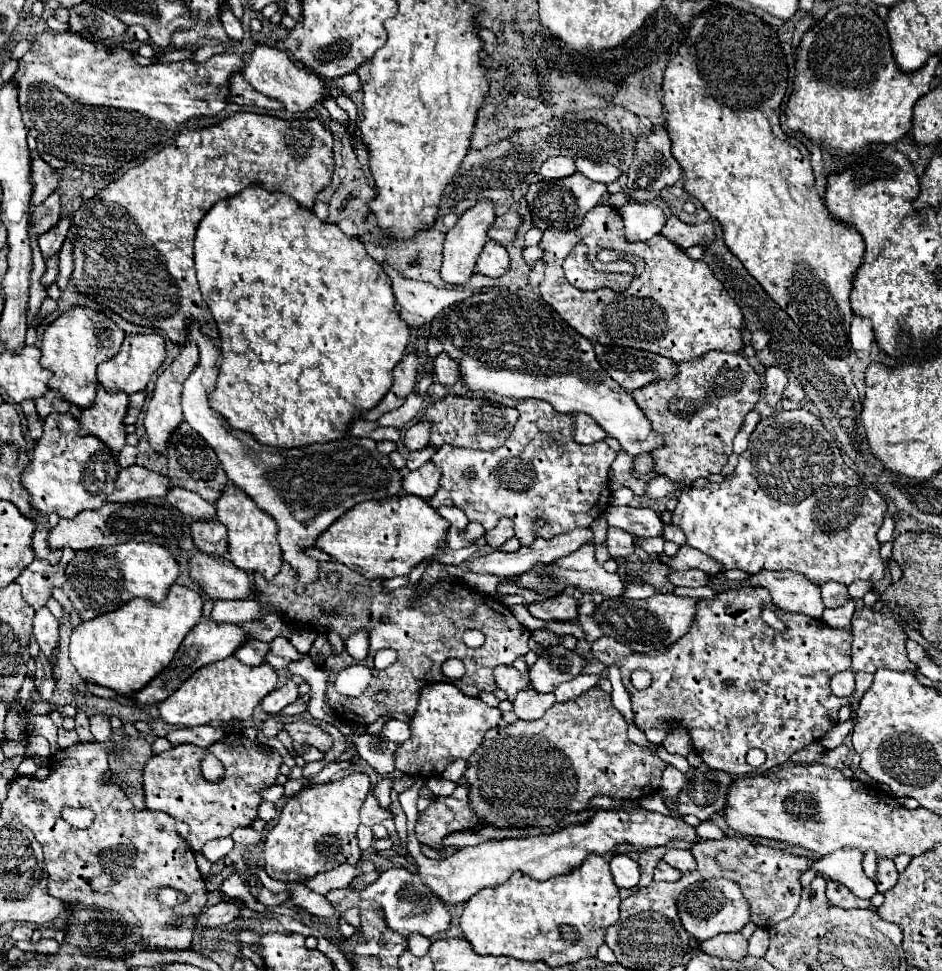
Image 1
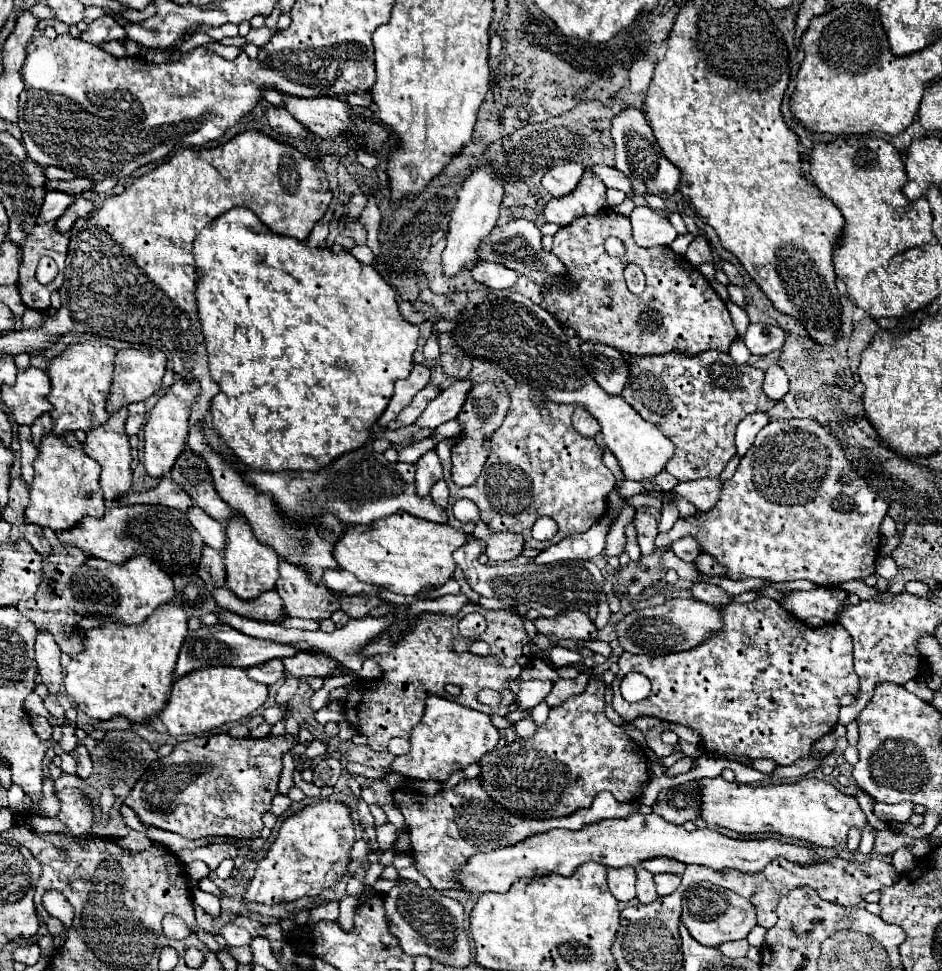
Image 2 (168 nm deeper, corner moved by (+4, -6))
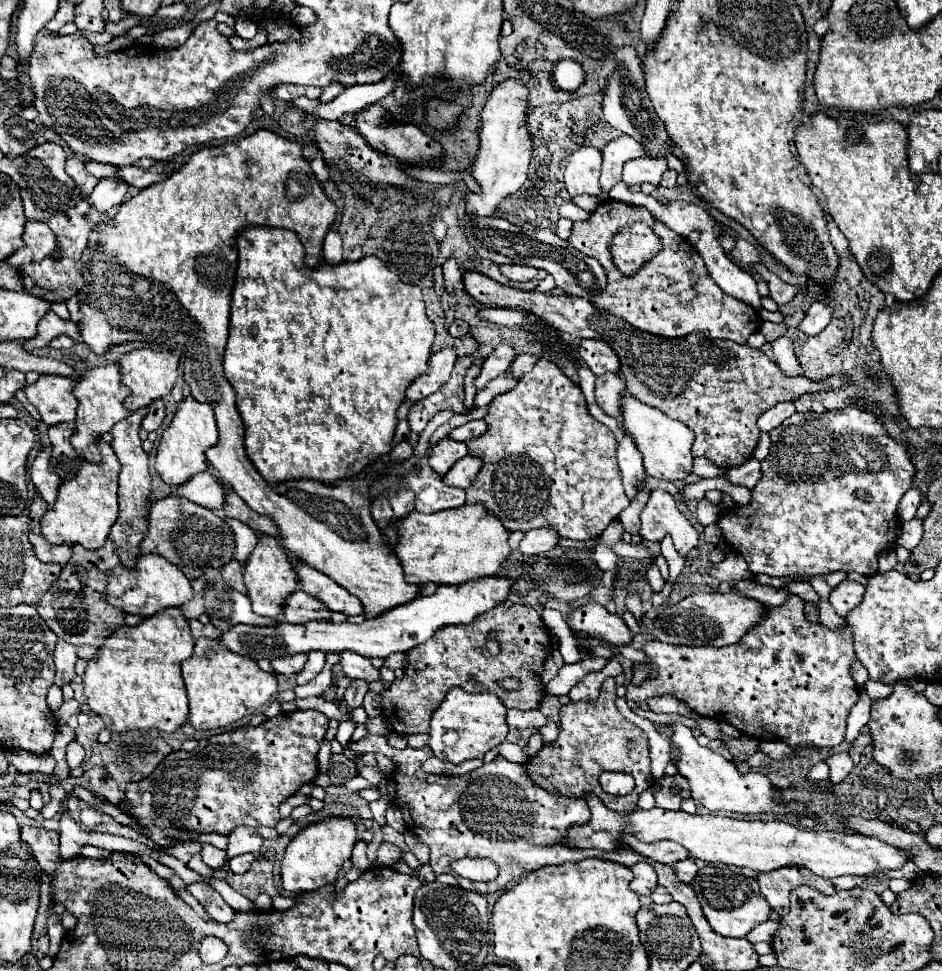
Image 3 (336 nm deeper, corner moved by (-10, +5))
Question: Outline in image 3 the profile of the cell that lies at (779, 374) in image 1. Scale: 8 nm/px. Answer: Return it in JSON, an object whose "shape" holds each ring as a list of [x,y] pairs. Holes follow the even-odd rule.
{"shape":[[[781,337],[773,343],[773,355],[775,355],[775,361],[777,365],[781,367],[783,373],[787,373],[789,377],[795,377],[799,373],[803,373],[795,353],[793,353],[793,341],[787,339],[787,337]]]}

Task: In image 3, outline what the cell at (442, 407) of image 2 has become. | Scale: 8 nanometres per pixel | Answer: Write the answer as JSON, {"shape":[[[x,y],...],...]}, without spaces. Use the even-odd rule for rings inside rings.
{"shape":[[[507,343],[497,345],[493,349],[493,353],[485,359],[481,375],[475,379],[477,389],[483,389],[491,379],[495,379],[497,375],[501,375],[515,359],[517,359],[517,353],[515,353],[515,349],[511,345],[507,345]]]}

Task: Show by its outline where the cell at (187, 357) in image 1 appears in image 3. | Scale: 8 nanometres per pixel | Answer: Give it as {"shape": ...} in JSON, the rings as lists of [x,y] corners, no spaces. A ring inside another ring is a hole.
{"shape":[[[187,397],[179,403],[179,409],[171,421],[171,425],[165,429],[163,439],[159,441],[157,447],[157,457],[155,457],[155,469],[159,477],[171,485],[179,487],[187,483],[193,475],[199,471],[207,469],[207,459],[205,451],[217,443],[217,425],[213,417],[213,409],[207,403],[199,403],[193,397]]]}

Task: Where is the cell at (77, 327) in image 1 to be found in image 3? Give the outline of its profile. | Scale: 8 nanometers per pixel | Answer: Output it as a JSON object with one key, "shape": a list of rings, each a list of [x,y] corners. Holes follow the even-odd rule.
{"shape":[[[109,363],[107,367],[97,367],[93,371],[87,371],[77,381],[77,385],[75,385],[75,397],[79,399],[77,419],[75,419],[77,433],[71,437],[71,445],[85,461],[89,461],[89,463],[101,461],[101,453],[95,447],[95,443],[103,433],[109,433],[115,423],[119,423],[121,419],[125,419],[129,415],[129,411],[123,407],[123,401],[127,395],[129,395],[129,389],[121,385],[121,373],[119,373],[117,363]]]}

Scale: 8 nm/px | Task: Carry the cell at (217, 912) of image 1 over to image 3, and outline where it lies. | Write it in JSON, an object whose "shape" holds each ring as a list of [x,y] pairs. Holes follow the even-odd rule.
{"shape":[[[329,817],[317,825],[305,827],[287,847],[285,859],[281,863],[281,879],[283,887],[289,893],[305,893],[305,891],[317,891],[327,883],[333,883],[337,879],[339,869],[347,859],[351,859],[353,845],[357,841],[357,829],[351,819],[339,819]]]}

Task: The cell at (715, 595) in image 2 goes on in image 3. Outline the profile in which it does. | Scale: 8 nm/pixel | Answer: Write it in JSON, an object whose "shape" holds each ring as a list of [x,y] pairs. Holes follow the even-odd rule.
{"shape":[[[737,581],[735,583],[735,589],[751,599],[757,599],[769,607],[777,607],[777,605],[783,605],[783,601],[787,601],[789,593],[785,589],[775,589],[775,587],[767,587],[767,585],[753,585],[749,581]]]}

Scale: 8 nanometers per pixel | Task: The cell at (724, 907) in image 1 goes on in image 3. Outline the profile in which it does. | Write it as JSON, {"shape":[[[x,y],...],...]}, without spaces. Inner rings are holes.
{"shape":[[[703,867],[695,875],[691,883],[695,895],[703,907],[703,913],[709,925],[723,937],[745,937],[759,923],[767,921],[771,915],[771,905],[761,895],[761,889],[753,877],[745,877],[743,873],[735,873],[731,869]]]}

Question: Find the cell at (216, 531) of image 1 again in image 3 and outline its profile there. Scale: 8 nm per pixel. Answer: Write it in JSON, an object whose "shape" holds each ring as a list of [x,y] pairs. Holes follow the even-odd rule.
{"shape":[[[229,561],[223,569],[221,569],[221,575],[223,575],[223,579],[225,579],[225,583],[229,585],[229,587],[233,587],[233,589],[237,589],[237,591],[241,591],[241,593],[245,593],[247,589],[245,589],[245,585],[243,585],[243,567],[241,567],[241,563],[239,561]]]}

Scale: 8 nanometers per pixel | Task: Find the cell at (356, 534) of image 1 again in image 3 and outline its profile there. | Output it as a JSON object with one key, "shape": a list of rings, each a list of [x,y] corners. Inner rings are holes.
{"shape":[[[461,505],[457,509],[447,509],[431,515],[413,511],[411,515],[399,521],[397,529],[399,529],[399,543],[393,547],[393,551],[403,565],[407,581],[415,585],[423,585],[423,583],[459,585],[471,579],[497,575],[501,563],[511,555],[511,547],[507,543],[509,531],[505,531],[501,521],[497,517],[491,517],[491,513],[483,509],[483,505]]]}

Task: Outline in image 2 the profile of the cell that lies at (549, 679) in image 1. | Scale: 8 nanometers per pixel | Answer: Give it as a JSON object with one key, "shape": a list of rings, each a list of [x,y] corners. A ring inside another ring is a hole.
{"shape":[[[585,668],[585,672],[579,672],[577,678],[571,678],[571,680],[565,680],[565,678],[557,678],[553,682],[553,688],[551,692],[545,696],[545,702],[549,706],[557,706],[561,702],[565,702],[567,698],[575,696],[575,694],[581,694],[589,682],[589,676],[591,676],[591,670]]]}

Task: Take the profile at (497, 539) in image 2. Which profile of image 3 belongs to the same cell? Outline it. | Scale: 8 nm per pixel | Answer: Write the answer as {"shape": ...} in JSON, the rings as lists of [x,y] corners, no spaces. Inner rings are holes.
{"shape":[[[551,527],[531,529],[525,533],[525,539],[519,543],[519,551],[525,555],[541,555],[559,545],[559,533]]]}

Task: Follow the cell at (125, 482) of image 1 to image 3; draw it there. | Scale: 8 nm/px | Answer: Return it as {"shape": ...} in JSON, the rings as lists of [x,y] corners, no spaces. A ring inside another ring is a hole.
{"shape":[[[209,471],[197,473],[183,487],[177,487],[177,495],[183,495],[183,497],[191,499],[193,503],[203,505],[213,511],[219,511],[225,505],[223,481]]]}

